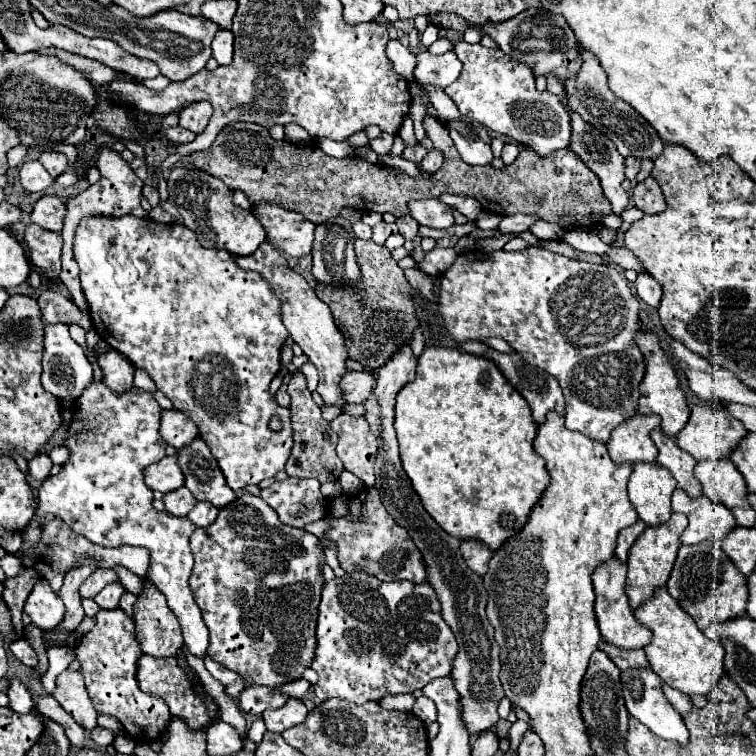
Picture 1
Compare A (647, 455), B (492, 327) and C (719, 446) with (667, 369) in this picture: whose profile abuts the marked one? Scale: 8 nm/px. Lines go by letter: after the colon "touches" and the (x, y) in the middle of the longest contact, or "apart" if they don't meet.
A: touches (651, 413)
B: touches (644, 367)
C: touches (685, 423)

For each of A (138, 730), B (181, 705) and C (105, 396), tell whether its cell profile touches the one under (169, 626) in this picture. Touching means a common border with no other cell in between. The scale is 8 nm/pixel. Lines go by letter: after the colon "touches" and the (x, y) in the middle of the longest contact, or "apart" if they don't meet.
A: touches (135, 629)
B: touches (159, 657)
C: touches (169, 609)

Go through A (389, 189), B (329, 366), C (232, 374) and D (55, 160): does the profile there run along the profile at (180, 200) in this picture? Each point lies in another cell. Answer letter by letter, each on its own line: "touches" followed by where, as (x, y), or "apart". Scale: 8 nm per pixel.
A: touches (212, 176)
B: touches (253, 252)
C: touches (206, 247)
D: apart

